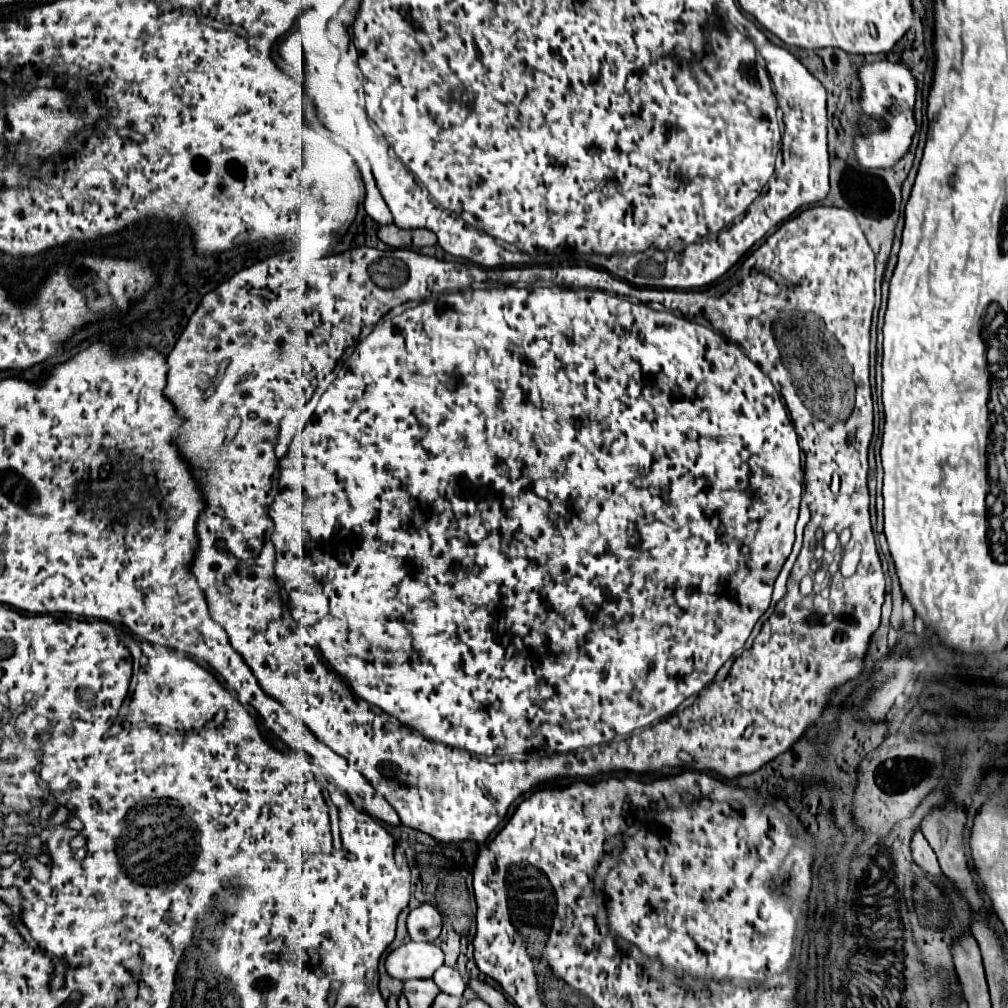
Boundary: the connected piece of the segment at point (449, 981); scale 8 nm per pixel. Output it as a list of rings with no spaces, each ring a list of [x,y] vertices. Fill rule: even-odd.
[[[441,966],[435,970],[433,974],[433,982],[439,986],[441,992],[451,994],[451,996],[463,996],[465,990],[465,982],[461,978],[461,974],[455,968],[449,966]]]

